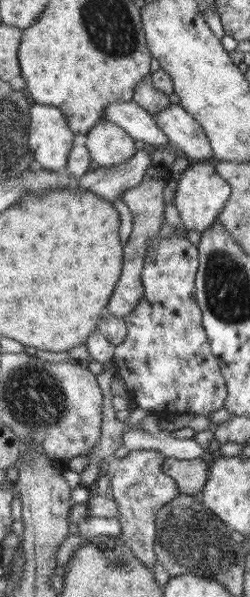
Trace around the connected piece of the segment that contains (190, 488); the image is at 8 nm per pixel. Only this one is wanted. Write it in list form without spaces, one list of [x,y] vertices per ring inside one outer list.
[[[166,457],[161,469],[165,475],[172,477],[181,494],[195,496],[201,493],[209,477],[208,462],[205,458],[178,460]]]

